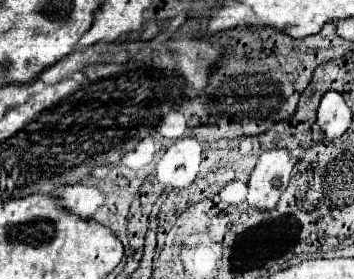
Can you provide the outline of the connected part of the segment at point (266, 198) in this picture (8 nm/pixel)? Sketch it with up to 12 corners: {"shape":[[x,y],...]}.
{"shape":[[267,150],[249,176],[249,206],[273,210],[289,184],[287,150]]}

